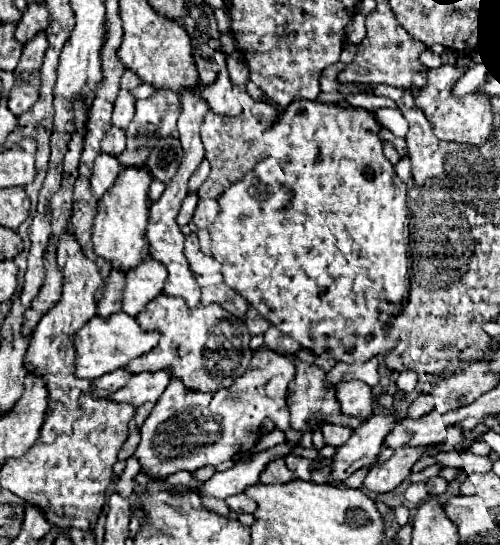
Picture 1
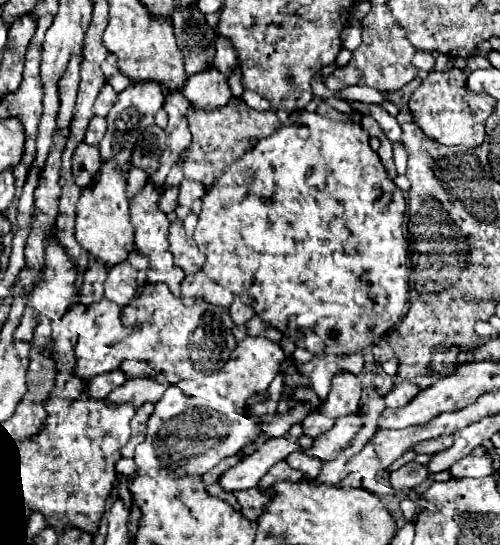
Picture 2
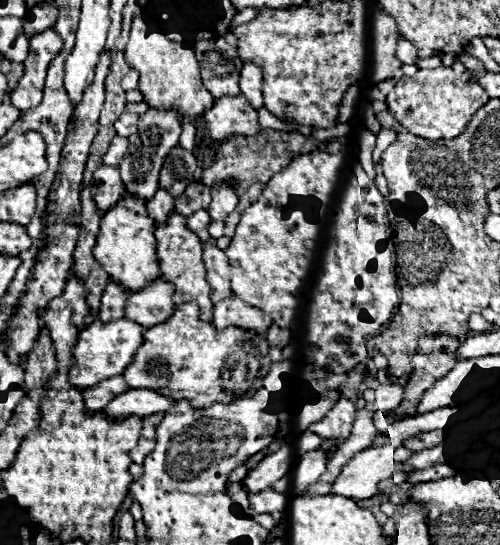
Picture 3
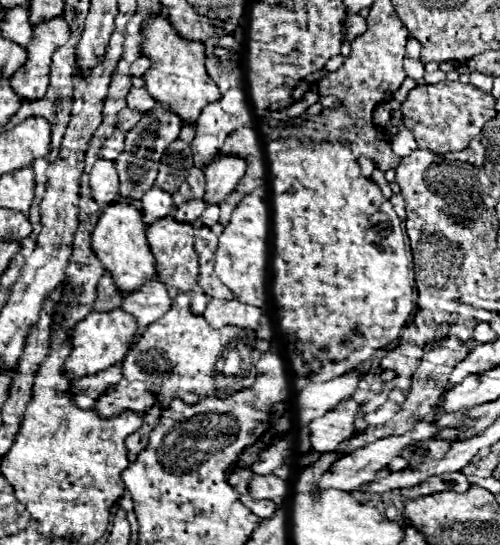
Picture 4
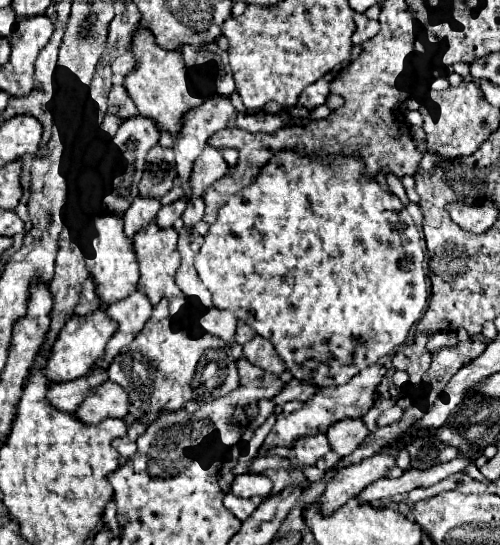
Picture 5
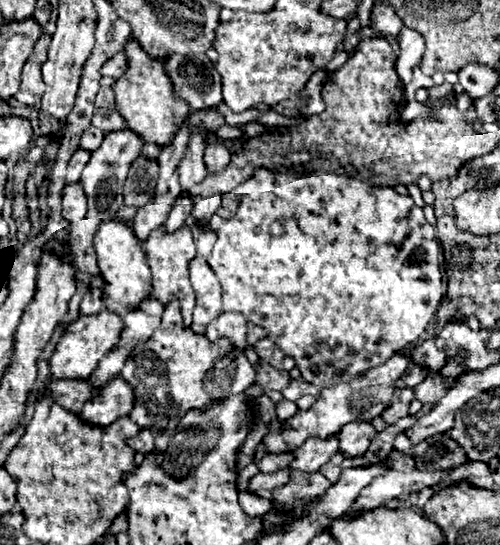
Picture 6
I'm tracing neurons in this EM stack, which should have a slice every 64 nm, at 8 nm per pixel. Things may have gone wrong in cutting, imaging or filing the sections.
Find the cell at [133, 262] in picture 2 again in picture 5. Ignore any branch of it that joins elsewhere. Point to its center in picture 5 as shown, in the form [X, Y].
[131, 315]

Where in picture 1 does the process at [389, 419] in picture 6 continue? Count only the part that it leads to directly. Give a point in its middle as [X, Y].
[421, 407]

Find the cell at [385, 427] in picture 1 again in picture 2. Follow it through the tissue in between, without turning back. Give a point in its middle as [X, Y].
[325, 449]

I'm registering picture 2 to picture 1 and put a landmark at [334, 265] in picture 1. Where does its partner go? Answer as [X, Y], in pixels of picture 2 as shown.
[319, 249]

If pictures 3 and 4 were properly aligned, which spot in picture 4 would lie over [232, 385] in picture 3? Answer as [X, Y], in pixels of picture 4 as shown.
[226, 373]

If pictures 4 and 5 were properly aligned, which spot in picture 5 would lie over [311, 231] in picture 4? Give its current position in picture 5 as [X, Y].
[329, 231]

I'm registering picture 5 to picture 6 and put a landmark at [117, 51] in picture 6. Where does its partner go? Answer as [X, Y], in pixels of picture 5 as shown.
[131, 46]

